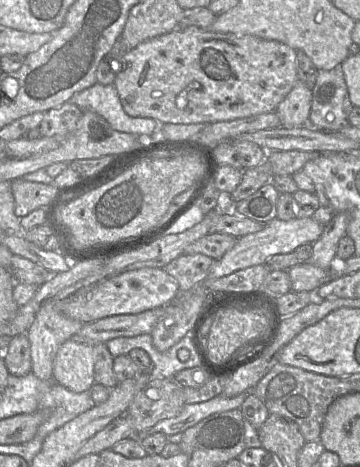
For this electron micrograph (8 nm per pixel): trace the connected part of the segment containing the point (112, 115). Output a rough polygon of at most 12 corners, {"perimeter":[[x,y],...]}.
{"perimeter":[[95,83],[70,101],[119,132],[151,135],[156,120],[129,116],[114,85]]}

